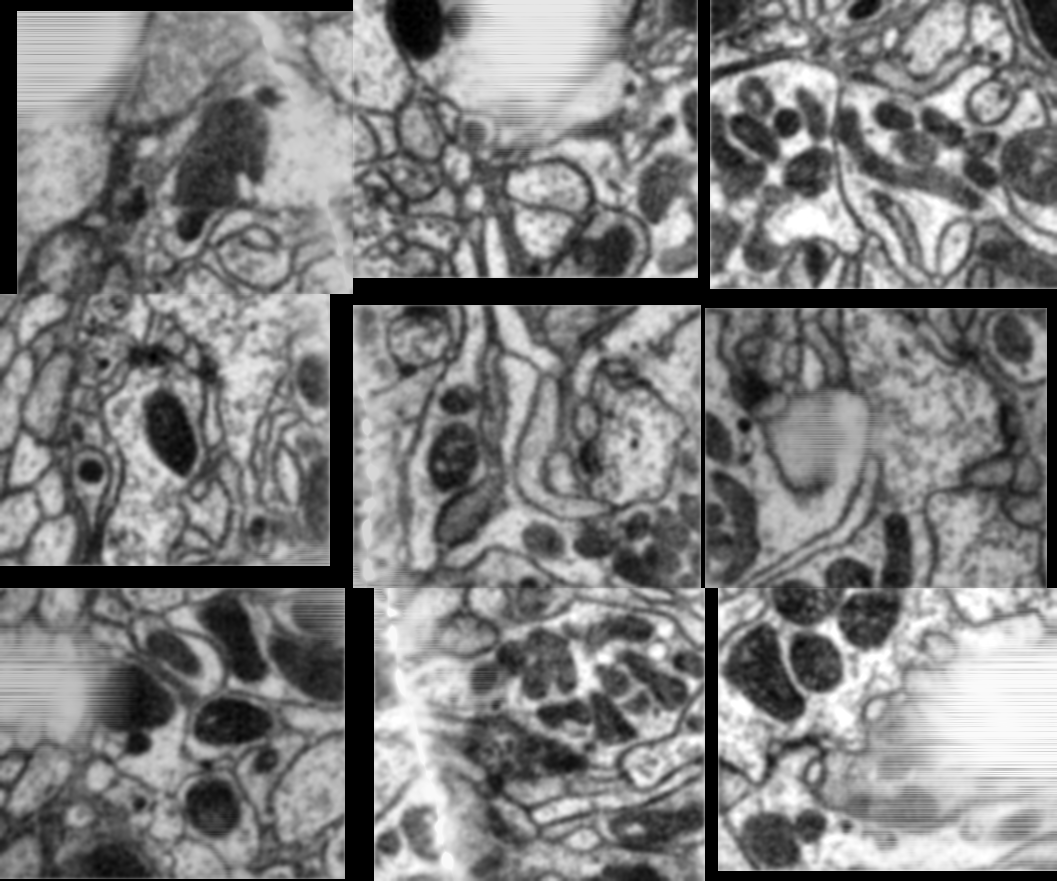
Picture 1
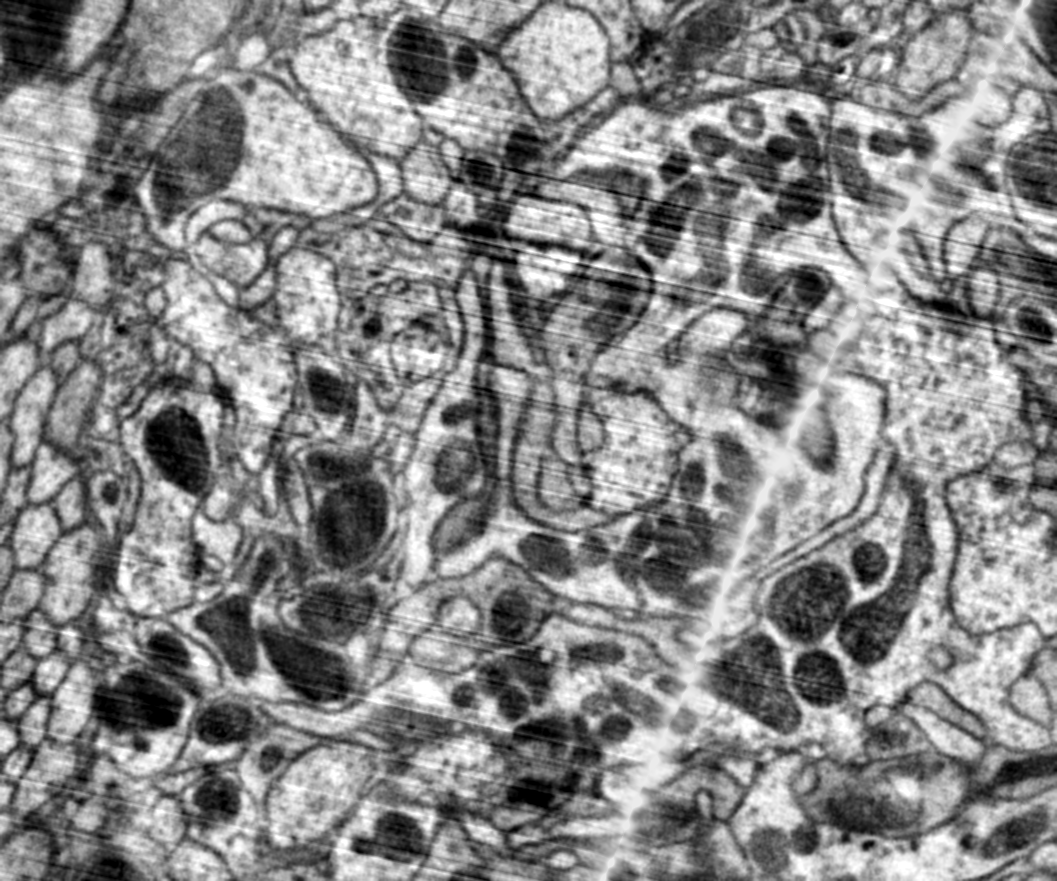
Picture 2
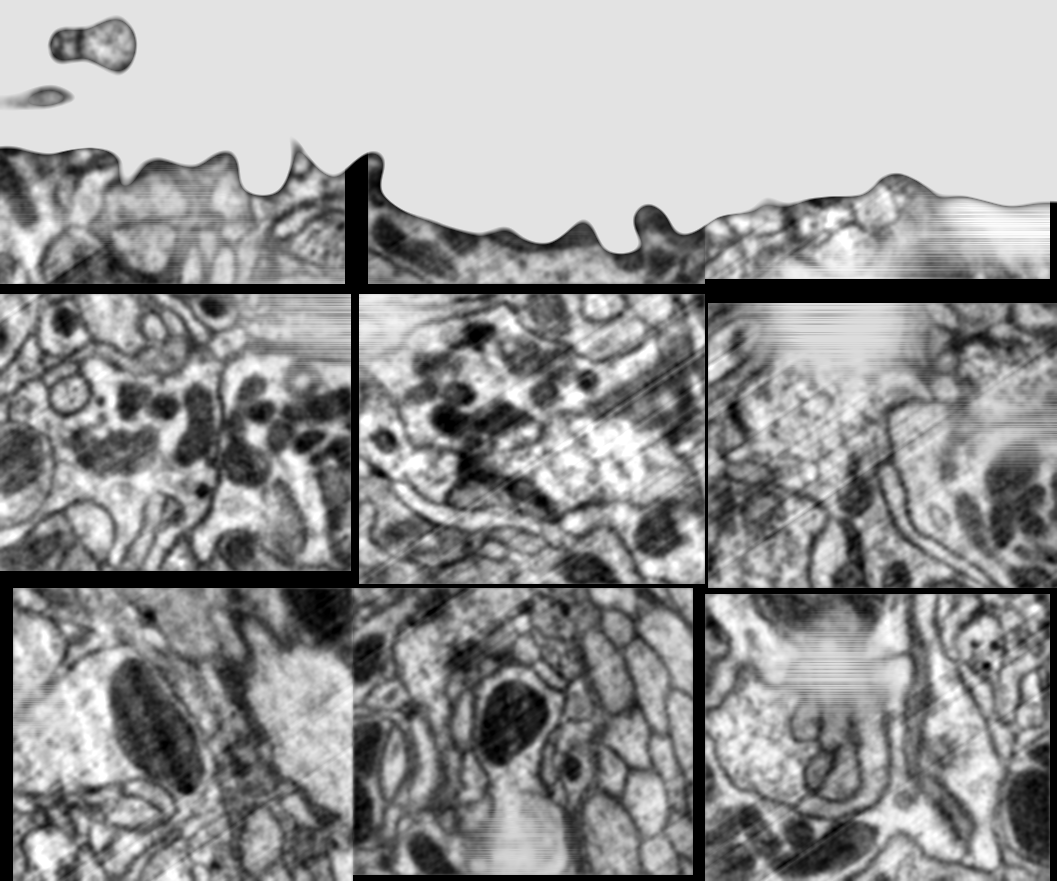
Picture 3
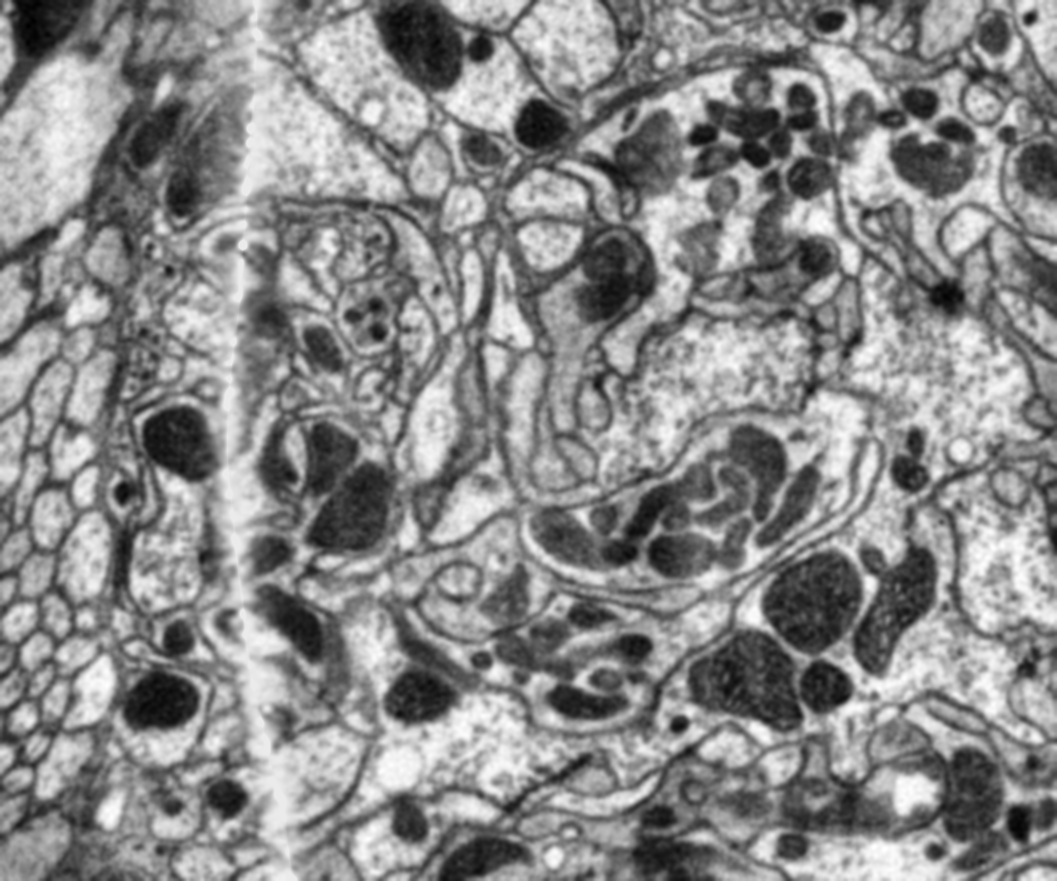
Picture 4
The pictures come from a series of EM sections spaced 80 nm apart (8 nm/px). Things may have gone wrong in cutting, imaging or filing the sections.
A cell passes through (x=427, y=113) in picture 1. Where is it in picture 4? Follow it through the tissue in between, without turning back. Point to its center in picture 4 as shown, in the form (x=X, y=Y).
(x=428, y=171)

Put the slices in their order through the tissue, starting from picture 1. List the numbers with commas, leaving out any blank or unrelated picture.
1, 2, 3, 4

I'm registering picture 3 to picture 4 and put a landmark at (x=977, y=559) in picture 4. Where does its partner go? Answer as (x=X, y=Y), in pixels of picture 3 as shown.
(x=786, y=580)

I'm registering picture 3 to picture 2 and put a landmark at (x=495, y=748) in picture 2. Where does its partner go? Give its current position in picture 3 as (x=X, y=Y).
(x=561, y=439)

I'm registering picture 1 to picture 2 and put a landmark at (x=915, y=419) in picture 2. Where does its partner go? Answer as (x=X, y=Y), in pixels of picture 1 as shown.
(x=896, y=434)

